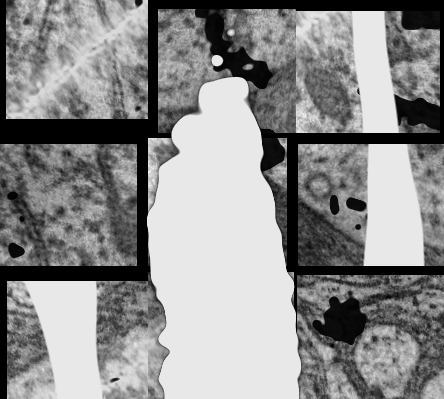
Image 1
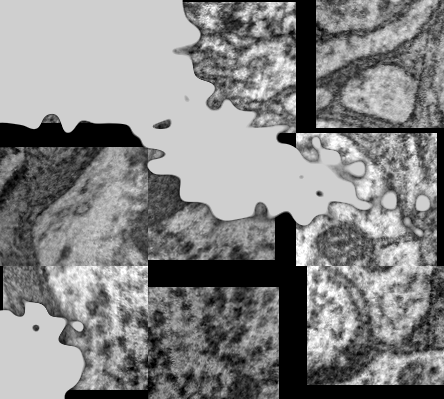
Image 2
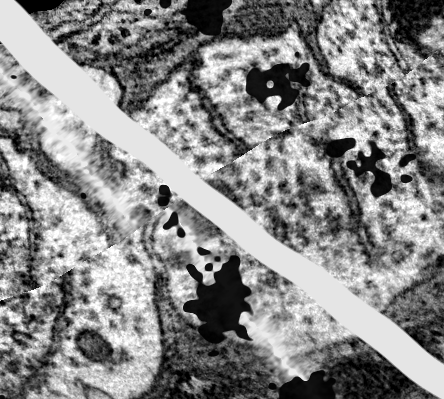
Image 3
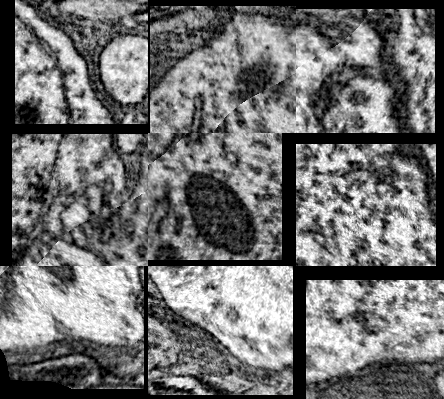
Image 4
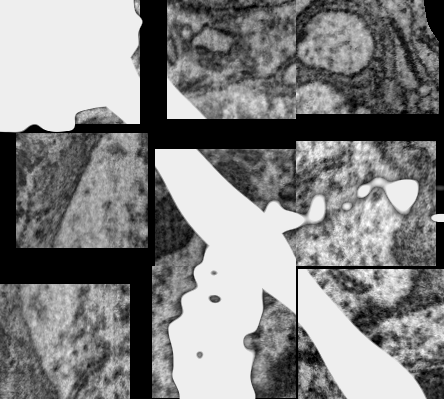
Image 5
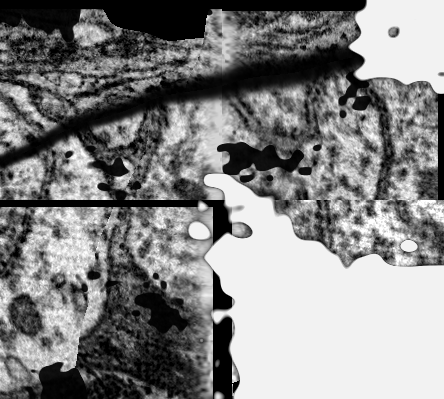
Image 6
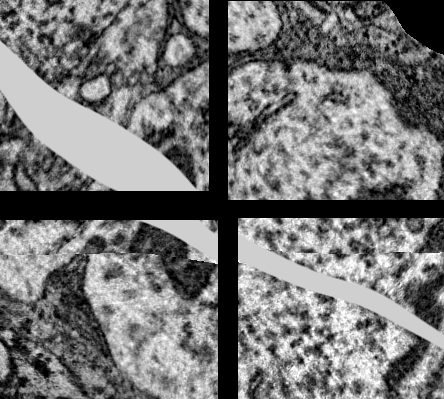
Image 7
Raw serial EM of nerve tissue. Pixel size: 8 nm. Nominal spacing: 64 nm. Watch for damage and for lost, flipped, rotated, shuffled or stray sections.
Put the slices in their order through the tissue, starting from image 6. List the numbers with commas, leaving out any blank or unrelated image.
6, 3, 1, 5, 7, 4, 2

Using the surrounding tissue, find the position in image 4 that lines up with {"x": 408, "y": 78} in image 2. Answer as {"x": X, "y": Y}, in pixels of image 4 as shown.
{"x": 113, "y": 41}

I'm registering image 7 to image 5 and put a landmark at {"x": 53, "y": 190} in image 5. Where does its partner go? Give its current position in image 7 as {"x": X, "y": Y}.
{"x": 78, "y": 344}

